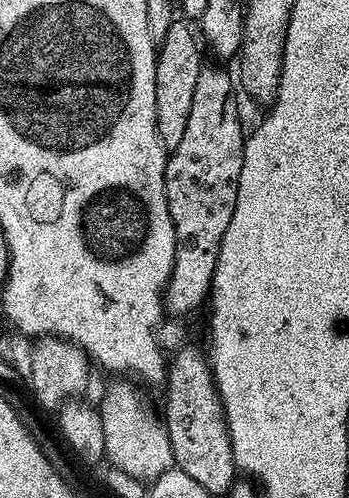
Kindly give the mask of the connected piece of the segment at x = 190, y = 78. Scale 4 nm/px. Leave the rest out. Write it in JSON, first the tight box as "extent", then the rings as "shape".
{"extent":[156,21,204,148],"shape":[[[176,21],[168,25],[168,33],[156,47],[156,129],[160,141],[166,148],[180,145],[184,129],[188,125],[188,113],[192,110],[192,96],[196,90],[196,80],[204,66],[203,48],[199,36],[186,21]]]}

